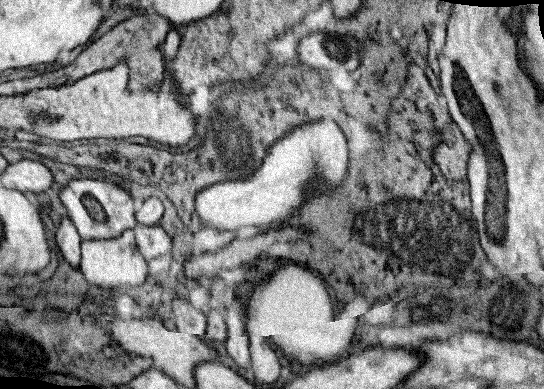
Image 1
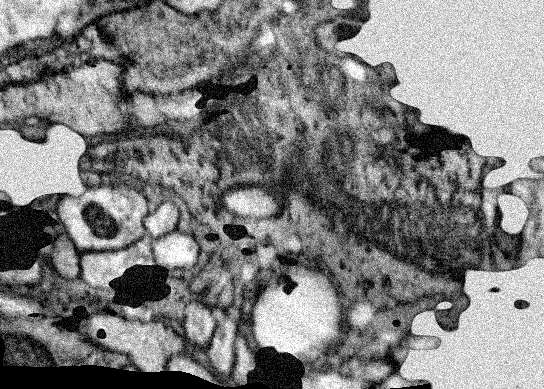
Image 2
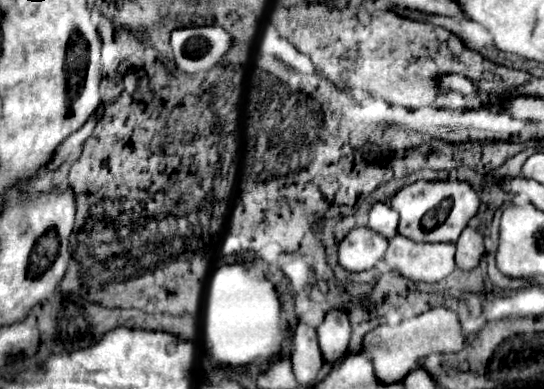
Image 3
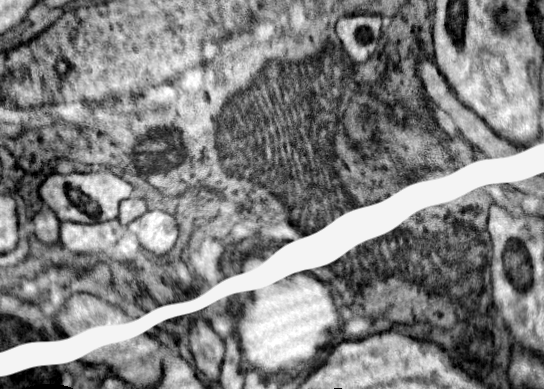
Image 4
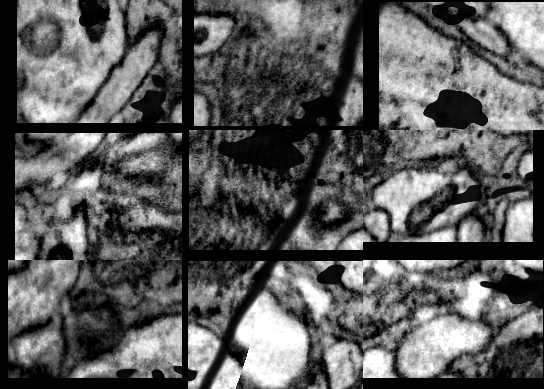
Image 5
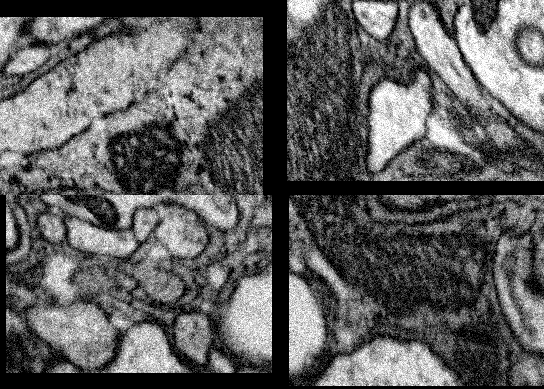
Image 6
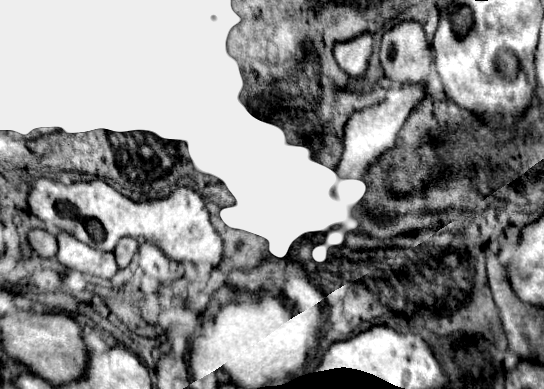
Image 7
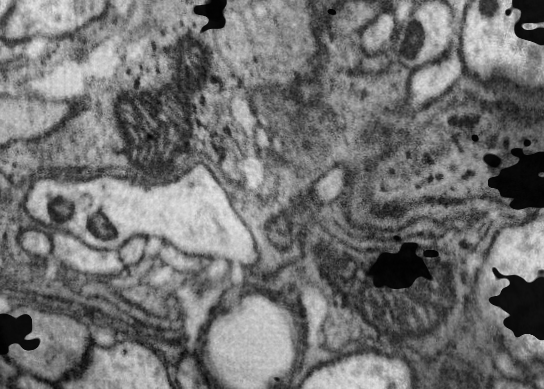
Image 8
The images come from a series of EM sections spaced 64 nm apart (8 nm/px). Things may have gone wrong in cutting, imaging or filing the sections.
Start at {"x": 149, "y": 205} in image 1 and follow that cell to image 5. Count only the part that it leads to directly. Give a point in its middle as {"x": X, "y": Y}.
{"x": 376, "y": 222}

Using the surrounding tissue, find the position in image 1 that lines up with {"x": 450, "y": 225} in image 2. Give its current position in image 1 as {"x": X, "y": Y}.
{"x": 438, "y": 230}

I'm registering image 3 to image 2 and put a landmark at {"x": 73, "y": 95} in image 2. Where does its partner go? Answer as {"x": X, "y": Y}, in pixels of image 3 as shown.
{"x": 466, "y": 100}

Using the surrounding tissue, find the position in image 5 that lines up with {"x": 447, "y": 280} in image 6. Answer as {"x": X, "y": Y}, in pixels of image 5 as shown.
{"x": 132, "y": 267}

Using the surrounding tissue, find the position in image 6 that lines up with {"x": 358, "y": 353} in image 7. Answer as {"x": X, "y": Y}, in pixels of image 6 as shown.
{"x": 356, "y": 371}

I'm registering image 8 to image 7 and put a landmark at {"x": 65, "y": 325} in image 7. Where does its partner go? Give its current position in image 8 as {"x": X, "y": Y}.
{"x": 78, "y": 323}

